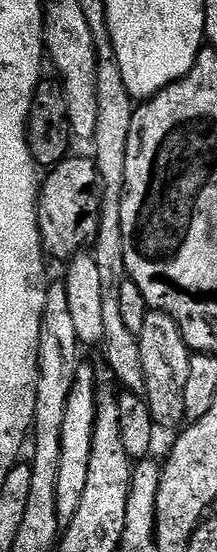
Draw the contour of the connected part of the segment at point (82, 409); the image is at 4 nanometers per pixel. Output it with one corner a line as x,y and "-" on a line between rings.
86,362
74,371
68,404
64,406
64,424
60,430
60,464
56,470
56,510
59,521
68,522
80,506
84,485
88,482
88,458
92,454
92,430
96,410
96,372

